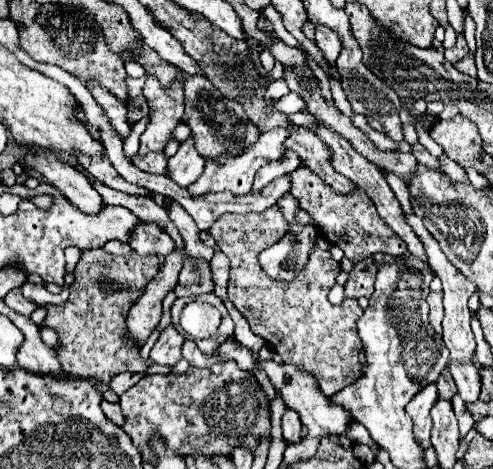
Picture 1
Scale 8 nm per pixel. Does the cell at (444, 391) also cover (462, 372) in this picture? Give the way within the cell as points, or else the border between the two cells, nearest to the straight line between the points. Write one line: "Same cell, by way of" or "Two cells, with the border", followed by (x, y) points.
Two cells, with the border (448, 368), (451, 372), (451, 377), (453, 378), (453, 381), (455, 381), (455, 385), (457, 386), (458, 392)

